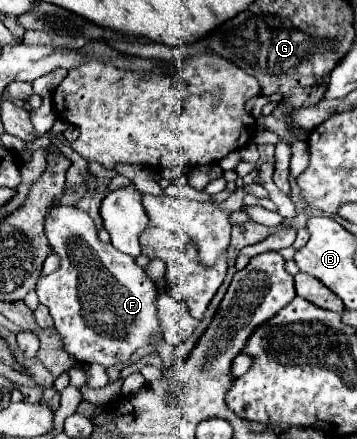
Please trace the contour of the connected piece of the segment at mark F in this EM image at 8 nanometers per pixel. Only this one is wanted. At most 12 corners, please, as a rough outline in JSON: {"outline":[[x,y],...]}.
{"outline":[[76,206],[40,278],[64,350],[132,364],[162,334],[154,282]]}

